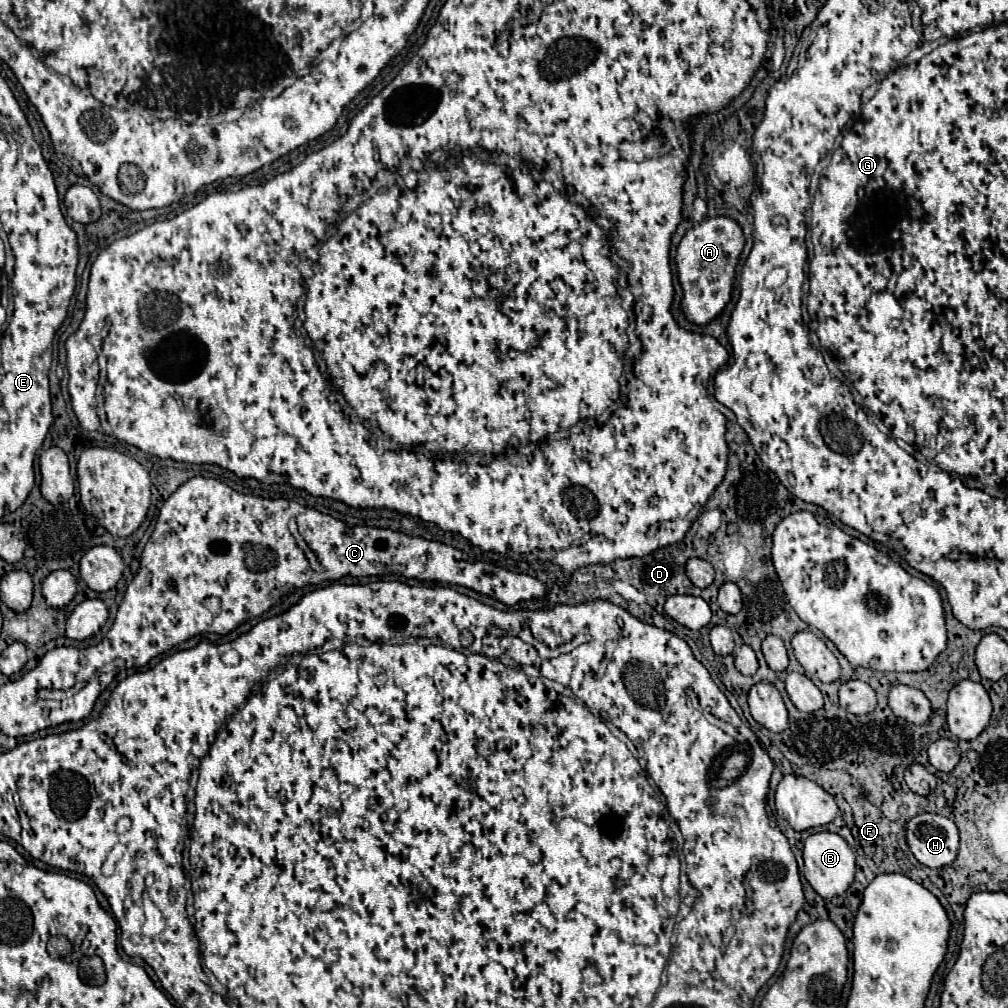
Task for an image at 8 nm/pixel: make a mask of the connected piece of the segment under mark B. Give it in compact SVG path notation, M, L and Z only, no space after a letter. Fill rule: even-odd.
M816 832L808 836L804 844L804 878L808 884L822 896L822 898L832 898L840 896L848 890L848 886L854 882L856 874L856 860L854 860L854 850L846 844L846 840L834 832Z

